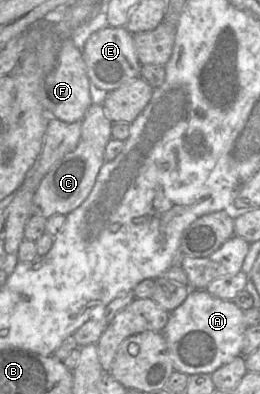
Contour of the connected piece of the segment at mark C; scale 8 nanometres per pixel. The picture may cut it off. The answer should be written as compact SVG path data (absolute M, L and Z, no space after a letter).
M93 103L81 121L81 137L75 150L59 160L36 188L33 197L33 215L45 218L53 215L67 216L85 201L105 163L105 148L112 138L112 126L113 122L103 105Z

